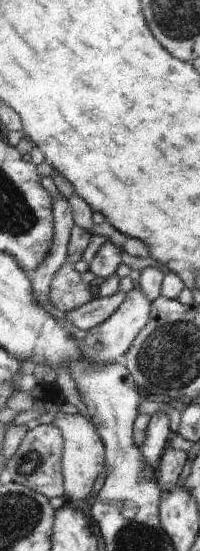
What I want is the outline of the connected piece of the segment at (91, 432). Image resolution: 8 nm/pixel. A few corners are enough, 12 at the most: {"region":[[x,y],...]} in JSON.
{"region":[[87,417],[43,419],[63,430],[68,500],[89,499],[108,446]]}

